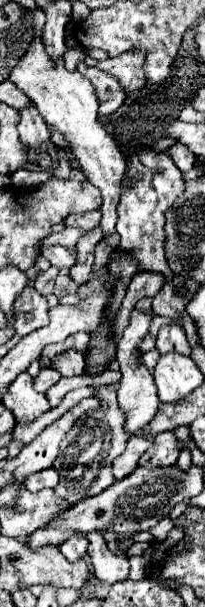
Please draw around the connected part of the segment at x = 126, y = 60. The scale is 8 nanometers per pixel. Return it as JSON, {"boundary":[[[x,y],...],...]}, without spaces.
{"boundary":[[[135,50],[135,52],[125,52],[121,56],[115,56],[115,58],[99,60],[97,68],[117,78],[117,82],[121,82],[123,90],[129,94],[145,86],[145,74],[141,70],[141,64],[143,64],[143,54]]]}

